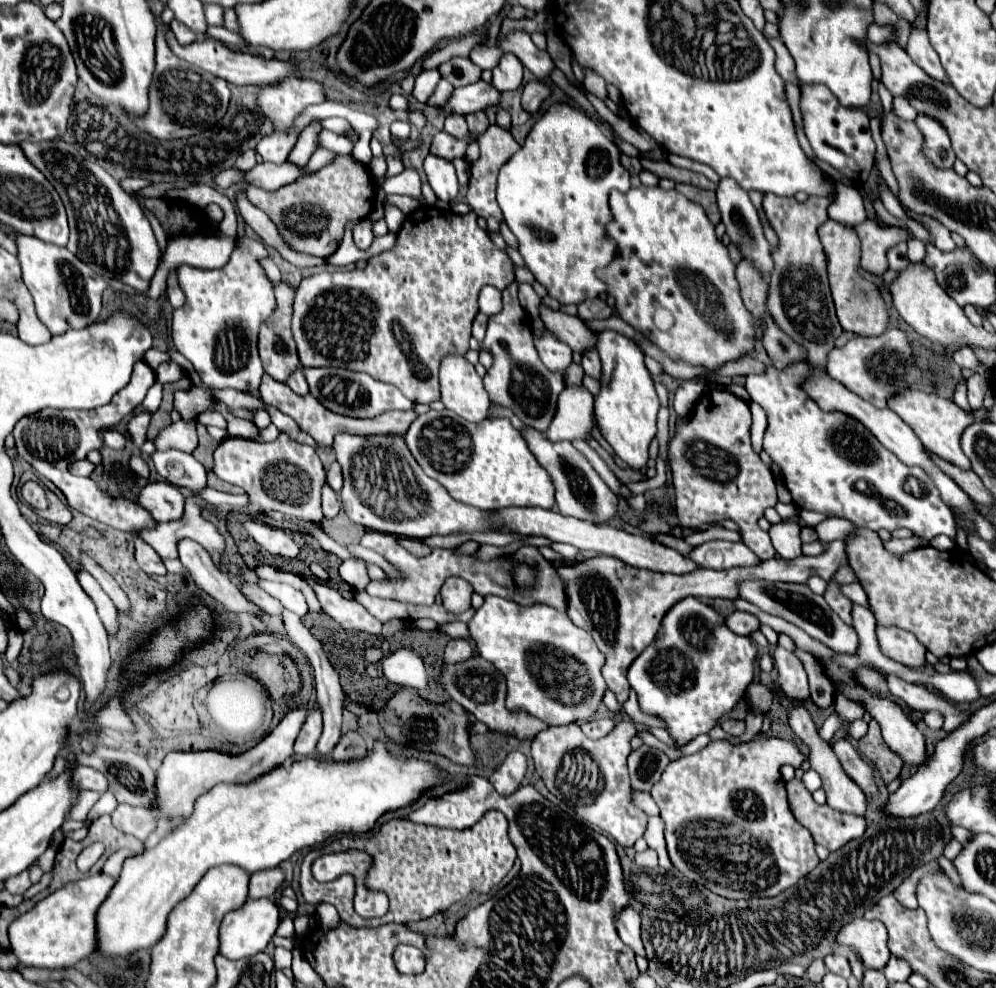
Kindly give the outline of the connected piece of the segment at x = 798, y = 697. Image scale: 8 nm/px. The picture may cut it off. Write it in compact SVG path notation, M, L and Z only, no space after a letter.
M776 647L774 667L780 671L778 683L790 701L804 701L806 697L810 697L806 671L804 671L802 663L792 653L788 653L782 647Z

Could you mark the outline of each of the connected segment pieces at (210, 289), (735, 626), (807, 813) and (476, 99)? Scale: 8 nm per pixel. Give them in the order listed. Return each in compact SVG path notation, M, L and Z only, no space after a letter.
M240 237L240 245L234 249L230 261L220 269L196 269L190 265L178 267L186 305L174 309L172 343L176 351L192 363L202 379L198 387L174 393L174 407L186 423L198 421L198 415L206 411L214 411L214 389L232 387L238 391L256 391L260 387L264 371L256 349L258 327L276 307L270 279L258 263L258 259L264 257L268 257L268 251L260 241Z
M736 610L736 613L732 613L728 619L726 619L726 625L730 625L730 629L738 635L746 635L750 637L754 631L760 629L760 621L750 615L750 613L744 613L744 611Z
M792 779L786 783L786 791L788 791L788 801L790 801L790 809L796 817L796 821L800 825L804 825L812 837L814 837L814 843L820 843L824 845L828 851L836 851L836 849L842 849L848 841L856 839L856 837L862 837L864 831L866 831L866 821L864 817L858 817L858 815L848 815L848 813L840 813L828 805L818 805L810 791L804 789L802 781L798 779Z
M478 81L478 83L472 83L468 87L454 89L450 99L444 105L440 105L440 109L444 113L448 113L448 109L452 109L452 113L468 115L468 113L480 111L488 105L496 105L498 97L500 97L500 93L490 83Z

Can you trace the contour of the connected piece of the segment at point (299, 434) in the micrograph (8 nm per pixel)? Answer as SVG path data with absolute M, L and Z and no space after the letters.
M266 405L264 407L266 409L266 413L270 415L270 419L272 419L272 423L280 429L280 431L284 431L284 433L288 433L294 441L298 441L298 443L306 443L306 445L312 445L312 447L316 447L316 441L312 439L312 437L308 437L308 433L304 433L288 415L284 415L282 411L278 411L276 407L272 407L272 405Z

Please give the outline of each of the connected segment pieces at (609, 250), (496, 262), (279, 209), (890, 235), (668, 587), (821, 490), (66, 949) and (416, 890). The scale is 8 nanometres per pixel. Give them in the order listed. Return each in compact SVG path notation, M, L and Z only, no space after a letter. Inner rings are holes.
M556 103L552 105L544 115L542 119L532 127L532 131L528 133L526 137L526 143L522 145L522 149L500 169L500 175L498 175L498 205L504 213L504 219L510 227L510 231L516 235L516 241L518 241L518 253L522 255L526 267L534 273L534 279L546 287L548 295L554 297L560 305L580 305L582 301L586 299L596 299L600 293L606 293L606 283L604 279L600 277L600 271L606 269L610 263L612 263L612 257L616 255L616 241L612 241L608 237L608 231L606 231L606 225L612 221L612 213L610 213L610 207L608 207L608 195L612 189L618 189L618 171L620 171L620 191L628 191L630 189L630 175L628 171L622 167L618 167L618 147L598 129L598 125L580 109L574 109L570 105L564 105L564 103Z
M420 207L406 215L390 251L370 257L364 271L318 273L302 279L296 289L292 333L302 367L342 367L364 371L392 383L414 403L440 399L438 367L444 355L468 351L470 327L478 313L478 291L484 285L506 289L514 281L510 257L496 249L488 233L478 227L476 213L456 215L436 207Z
M340 155L320 171L310 173L278 191L270 193L248 185L246 195L274 221L280 235L292 249L316 257L330 257L342 241L346 223L352 219L364 219L374 207L376 187L362 165L358 165L350 155Z
M864 221L860 225L852 225L856 231L860 245L862 245L862 255L860 255L860 267L868 273L874 275L884 275L888 269L888 259L886 253L900 241L906 241L908 235L906 231L898 227L888 227L882 229L872 221Z
M832 541L828 549L818 557L798 557L792 561L774 557L770 561L762 561L762 565L732 567L726 571L698 567L694 573L688 575L670 575L630 567L616 557L598 555L584 561L556 565L556 573L564 581L564 593L568 593L566 613L578 627L586 629L594 637L598 649L604 653L606 663L602 667L602 675L606 679L608 689L616 693L616 699L622 705L630 693L630 685L626 679L630 663L652 643L668 607L672 607L682 597L692 595L692 597L738 599L740 581L746 579L806 583L810 575L820 575L824 581L830 581L830 577L836 573L840 565L848 565L844 541Z
M792 365L784 371L778 371L774 367L768 367L764 373L746 375L746 391L750 393L752 401L760 403L762 409L768 415L768 429L764 435L764 449L782 467L784 483L788 491L792 493L794 503L800 509L808 511L820 511L828 517L844 517L858 527L868 527L872 531L878 529L910 529L916 537L922 537L926 541L932 541L936 535L948 535L956 549L962 551L956 543L956 519L952 517L952 509L944 505L940 491L936 489L934 481L924 473L924 469L916 469L910 465L904 465L892 451L884 449L876 437L862 427L858 421L842 415L842 413L824 413L802 389L800 383L808 375L806 365ZM910 477L916 479L916 495L910 491L908 481Z
M106 873L90 875L90 879L78 879L66 883L58 891L38 901L28 913L20 915L8 929L12 953L20 963L44 969L68 969L78 961L90 957L98 949L96 911L108 897L116 879Z
M488 811L474 827L470 827L466 831L452 831L452 829L442 829L442 827L432 827L432 825L418 825L418 823L412 823L410 819L392 819L392 821L384 823L382 829L378 831L378 835L374 835L372 839L340 837L340 839L332 841L330 845L324 845L320 849L312 849L310 853L306 853L302 867L300 867L300 893L302 893L304 901L310 905L320 905L320 903L336 905L340 917L352 927L380 927L386 923L406 925L406 923L422 921L422 919L428 919L436 913L442 913L452 903L466 899L470 893L488 893L494 885L498 885L506 877L506 873L510 871L514 861L516 861L516 849L508 837L508 821L500 811ZM348 849L360 849L360 851L366 851L372 855L372 891L384 891L390 899L390 909L380 919L364 919L364 917L356 915L356 911L352 907L354 881L350 877L340 877L332 883L318 883L310 873L310 865L320 855L342 853Z

